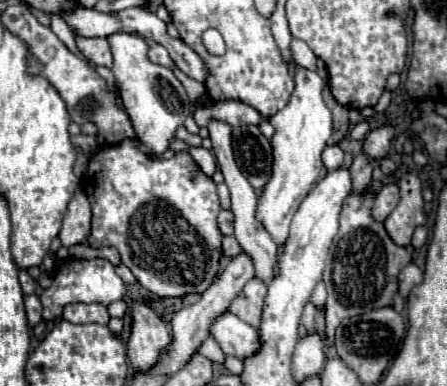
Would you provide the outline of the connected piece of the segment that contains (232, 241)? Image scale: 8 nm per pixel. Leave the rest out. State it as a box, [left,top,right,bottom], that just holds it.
[222,236,242,256]

